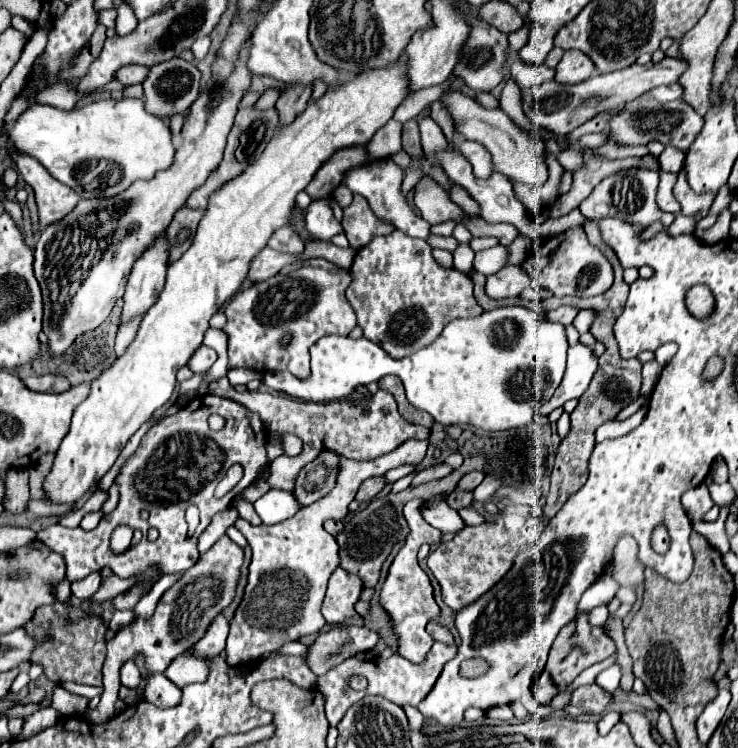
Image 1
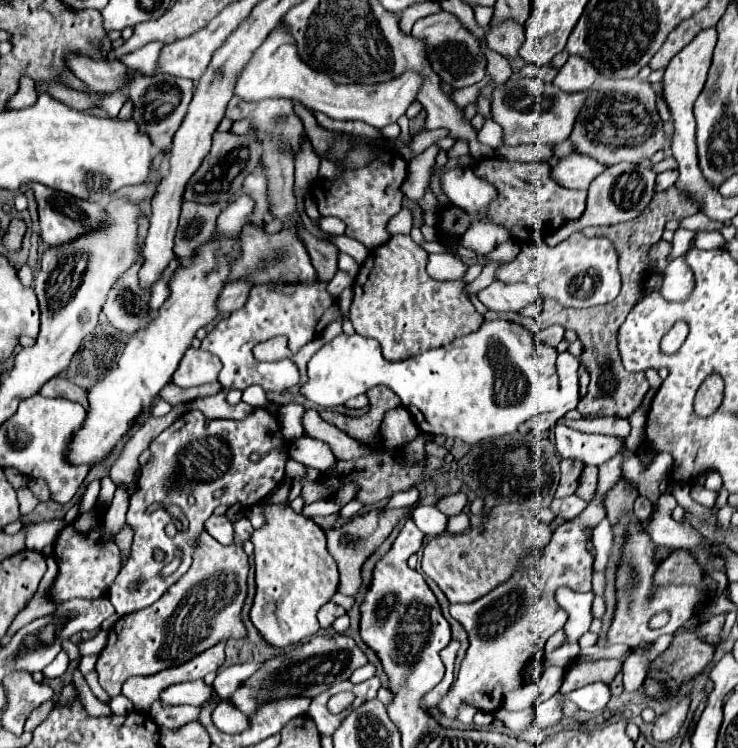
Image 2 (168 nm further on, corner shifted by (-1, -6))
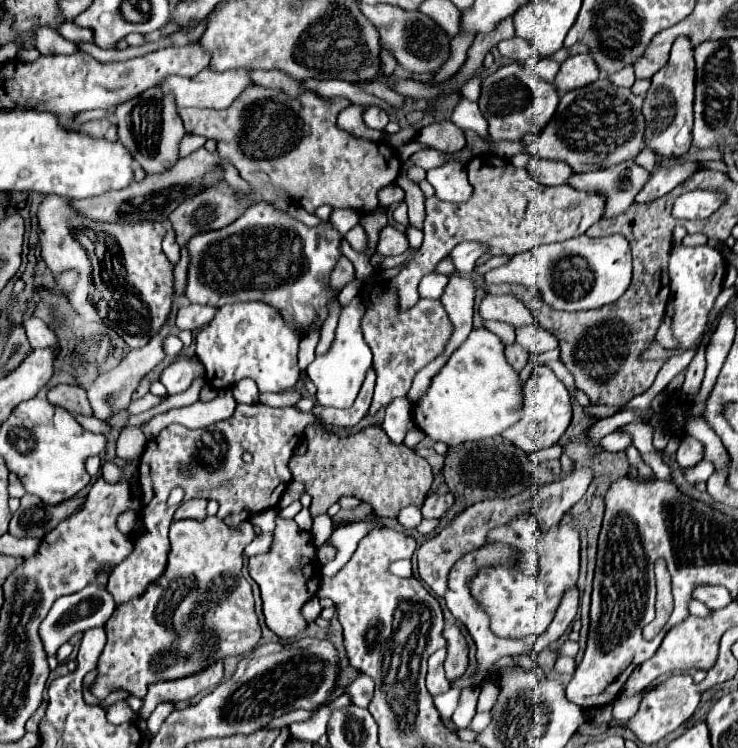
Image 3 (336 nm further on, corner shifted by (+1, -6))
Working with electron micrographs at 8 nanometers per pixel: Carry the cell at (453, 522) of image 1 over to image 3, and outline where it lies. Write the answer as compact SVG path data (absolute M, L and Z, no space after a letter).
M407 506L407 508L403 508L403 510L399 512L397 520L399 520L405 528L413 530L413 528L417 528L417 526L421 524L421 520L423 520L421 508L419 508L419 506Z

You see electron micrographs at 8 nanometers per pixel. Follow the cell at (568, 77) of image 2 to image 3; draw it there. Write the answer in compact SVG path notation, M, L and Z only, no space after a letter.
M577 54L567 58L561 64L561 70L557 72L553 84L557 86L559 92L569 92L581 86L587 86L589 82L595 82L599 76L597 64L589 54Z

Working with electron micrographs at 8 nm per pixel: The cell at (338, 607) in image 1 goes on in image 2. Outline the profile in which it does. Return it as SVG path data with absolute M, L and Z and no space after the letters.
M327 602L327 604L319 610L319 624L321 624L321 628L329 628L331 622L333 622L335 618L343 616L343 614L345 614L345 608L335 606L333 602Z

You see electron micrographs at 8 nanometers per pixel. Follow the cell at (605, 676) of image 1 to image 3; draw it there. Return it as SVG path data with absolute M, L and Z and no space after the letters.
M487 710L487 712L479 712L479 714L475 714L473 724L471 724L469 728L473 728L475 732L481 732L481 730L485 730L485 728L491 724L491 720L493 720L491 710Z

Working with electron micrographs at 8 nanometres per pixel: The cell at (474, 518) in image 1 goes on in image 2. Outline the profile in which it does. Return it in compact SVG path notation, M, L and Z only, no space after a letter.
M457 514L457 516L451 516L449 520L447 520L447 532L451 532L451 534L457 534L457 532L465 532L469 528L469 518L467 518L467 514Z

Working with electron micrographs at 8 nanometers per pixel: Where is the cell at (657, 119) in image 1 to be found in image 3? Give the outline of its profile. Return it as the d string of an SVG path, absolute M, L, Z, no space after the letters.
M599 78L589 86L565 92L549 128L537 138L531 138L531 134L523 138L525 152L533 158L565 160L575 172L591 172L633 160L643 150L645 118L641 106L643 96L633 94L631 88L615 86L609 78Z

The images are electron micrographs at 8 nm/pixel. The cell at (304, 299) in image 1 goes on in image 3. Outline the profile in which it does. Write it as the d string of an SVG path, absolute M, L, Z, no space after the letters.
M235 302L219 308L213 322L197 332L195 352L207 368L207 384L215 390L231 388L241 378L253 378L259 392L285 392L299 380L299 336L297 324L283 320L283 314L271 304Z

